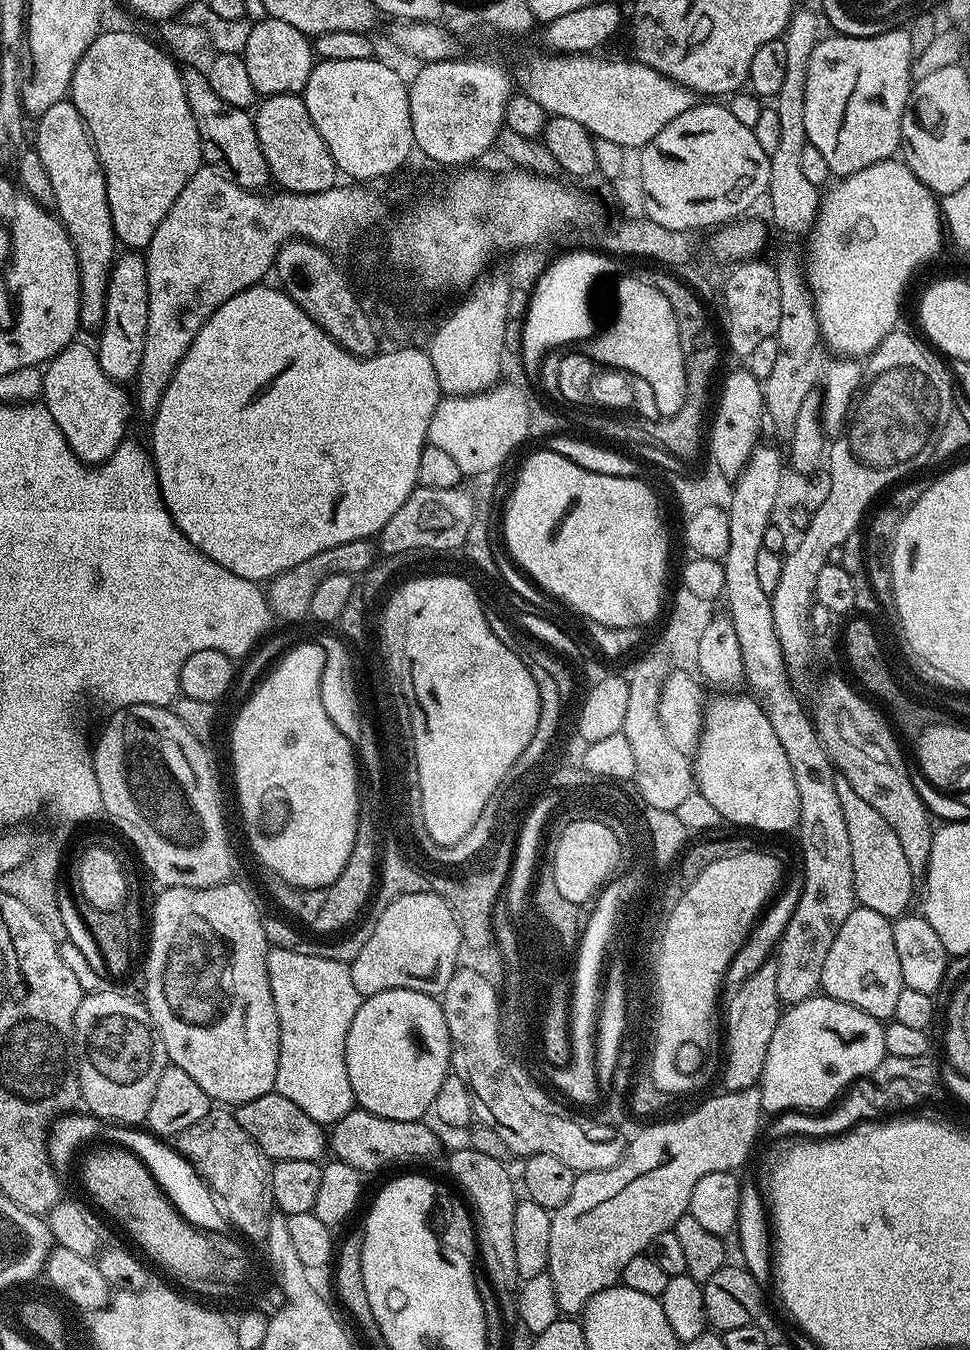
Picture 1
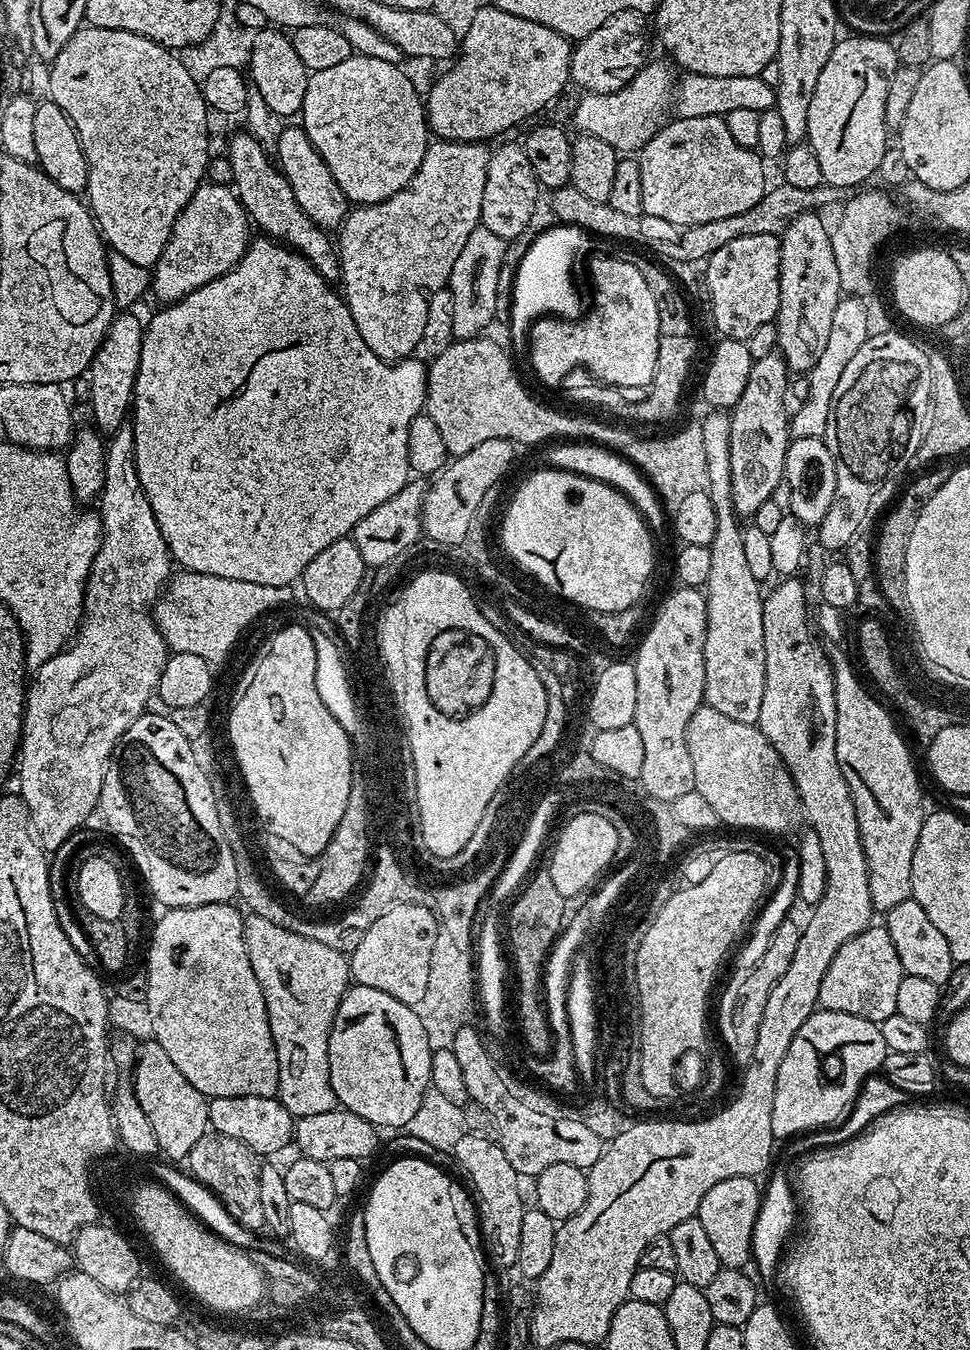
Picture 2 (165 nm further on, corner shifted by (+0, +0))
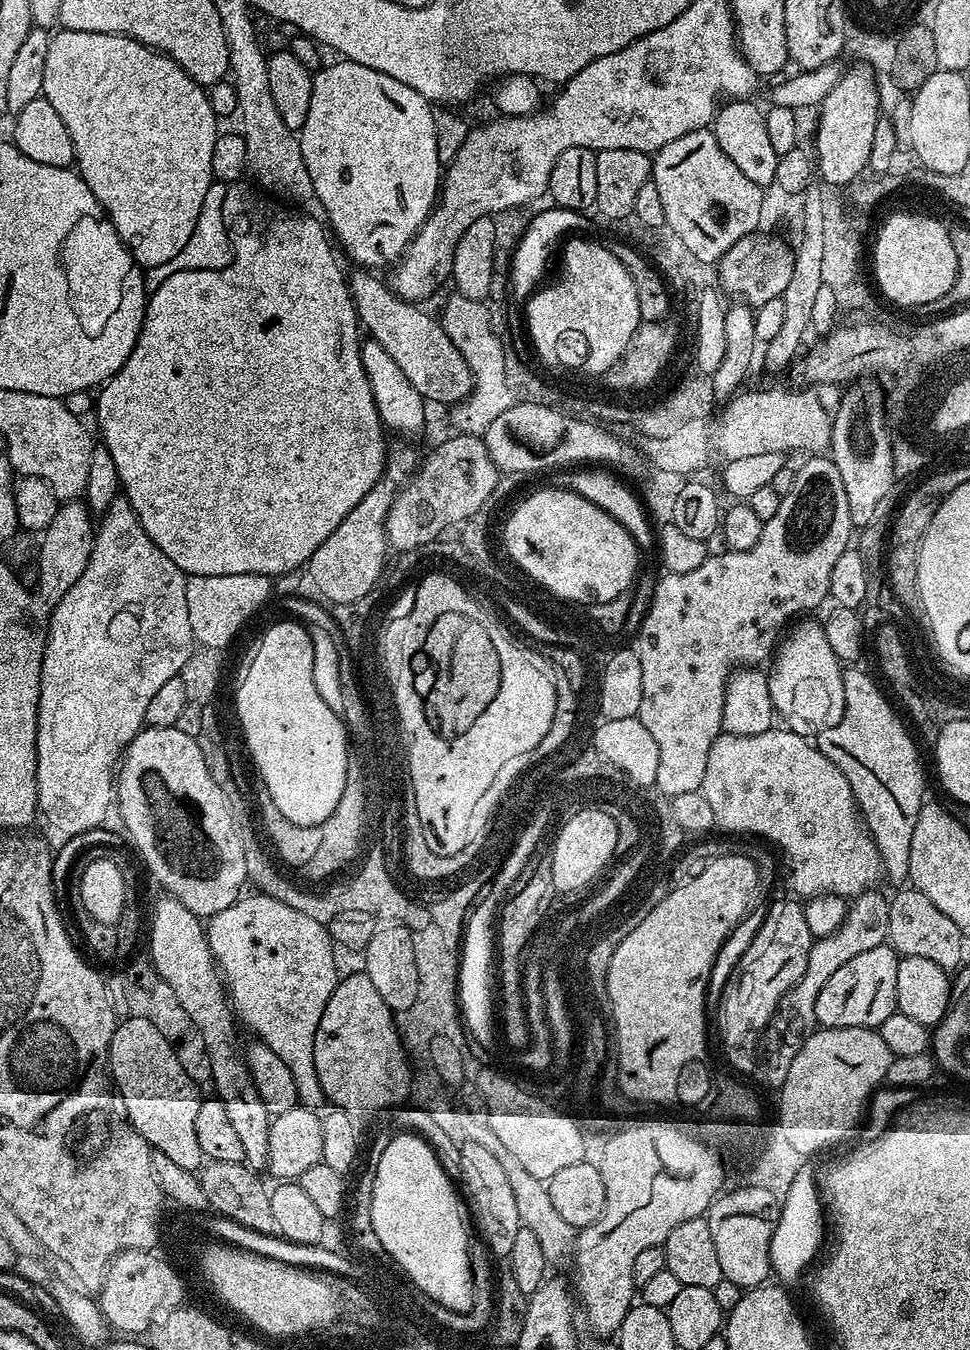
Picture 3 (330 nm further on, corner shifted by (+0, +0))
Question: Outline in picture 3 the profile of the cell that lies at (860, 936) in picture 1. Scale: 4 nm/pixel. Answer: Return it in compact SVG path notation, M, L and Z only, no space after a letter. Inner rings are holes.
M885 942L882 946L874 946L874 950L865 950L858 958L850 958L846 966L842 966L830 977L830 982L822 986L822 994L818 994L816 1003L816 1023L820 1028L871 1028L879 1029L890 1014L897 1011L896 987L898 986L898 966L901 957L891 944Z

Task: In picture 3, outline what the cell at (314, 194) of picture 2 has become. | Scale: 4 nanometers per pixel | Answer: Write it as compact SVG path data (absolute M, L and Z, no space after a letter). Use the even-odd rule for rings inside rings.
M368 270L348 272L348 292L352 295L352 305L356 307L359 327L374 341L410 381L410 386L424 396L425 401L455 406L472 391L472 368L458 354L458 346L450 342L450 334L440 324L435 315L423 312L423 307L407 300L401 300L387 283L379 280L379 275Z

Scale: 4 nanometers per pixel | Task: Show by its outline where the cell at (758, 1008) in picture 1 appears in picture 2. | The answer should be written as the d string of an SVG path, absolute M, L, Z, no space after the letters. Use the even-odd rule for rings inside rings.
M789 918L781 922L778 930L774 930L774 934L770 938L770 946L766 946L762 958L758 958L758 962L754 962L754 966L750 966L750 970L731 973L732 977L729 978L728 985L725 986L724 993L720 996L721 1037L719 1036L719 1039L730 1060L730 1055L732 1055L733 1062L740 1064L739 1066L746 1066L750 1062L750 1058L754 1054L754 1042L758 1042L758 1022L762 1022L762 1010L766 1010L766 998L770 998L770 990L774 990L774 982L778 982L778 978L782 978L782 974L786 974L786 969L790 967L790 961L794 959L794 950L798 946L798 938L802 931L801 925L795 924L794 920Z

